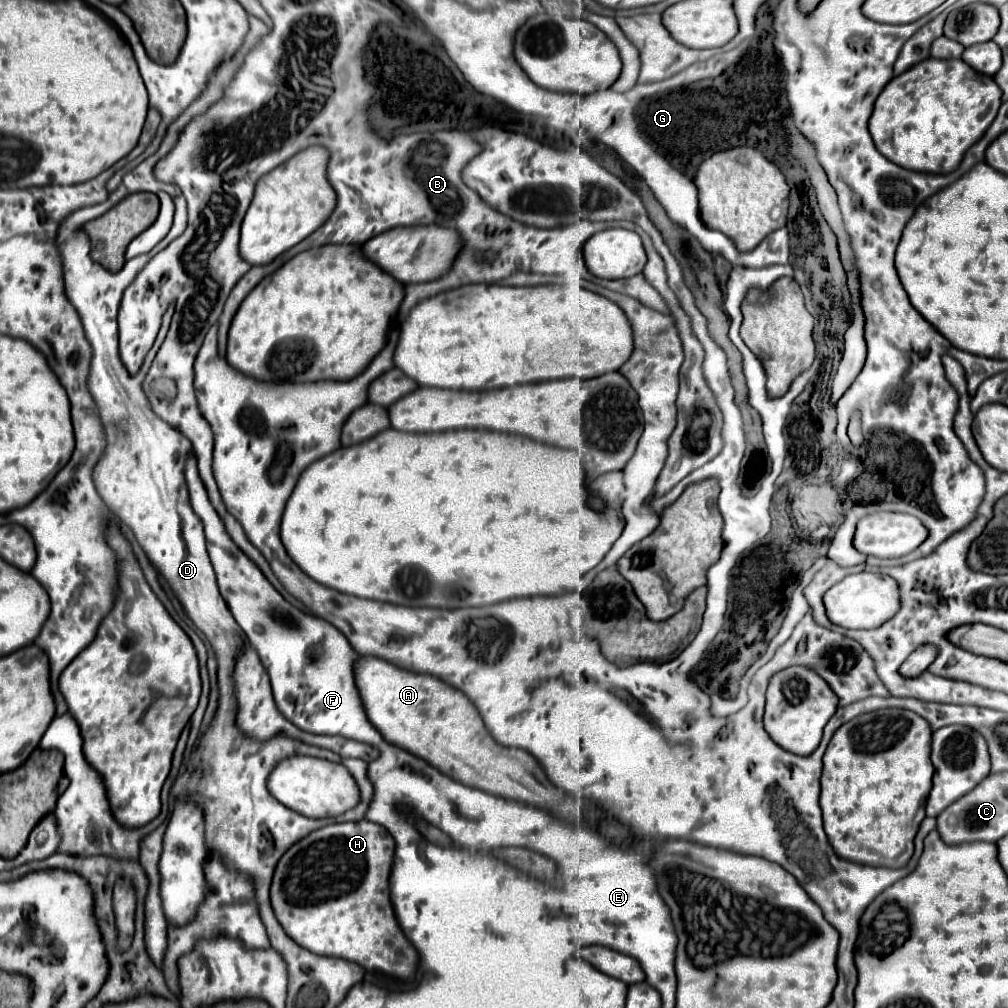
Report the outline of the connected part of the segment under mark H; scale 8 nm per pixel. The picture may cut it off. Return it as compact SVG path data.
M369 820L331 824L293 844L279 860L271 884L271 906L287 936L315 954L345 958L361 964L365 970L381 970L399 978L409 978L419 966L419 954L405 938L391 904L389 876L393 856L393 836L383 826Z

